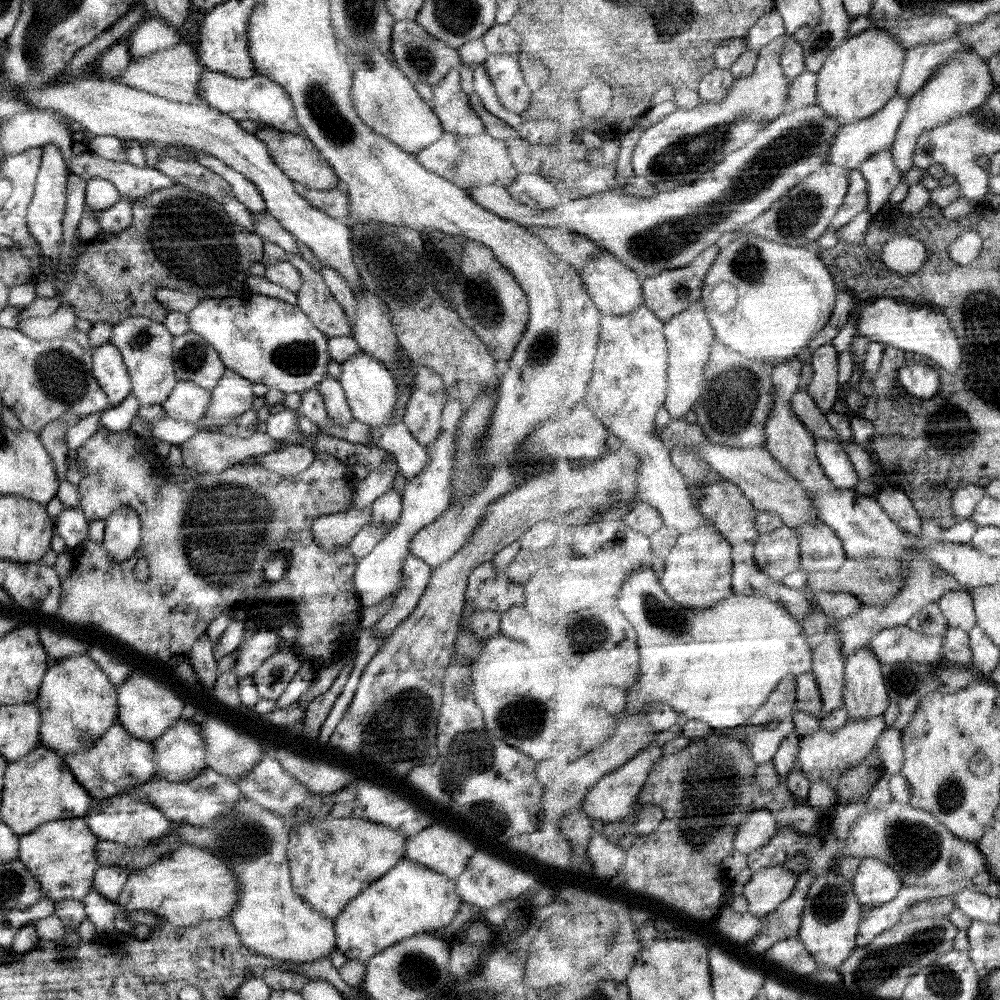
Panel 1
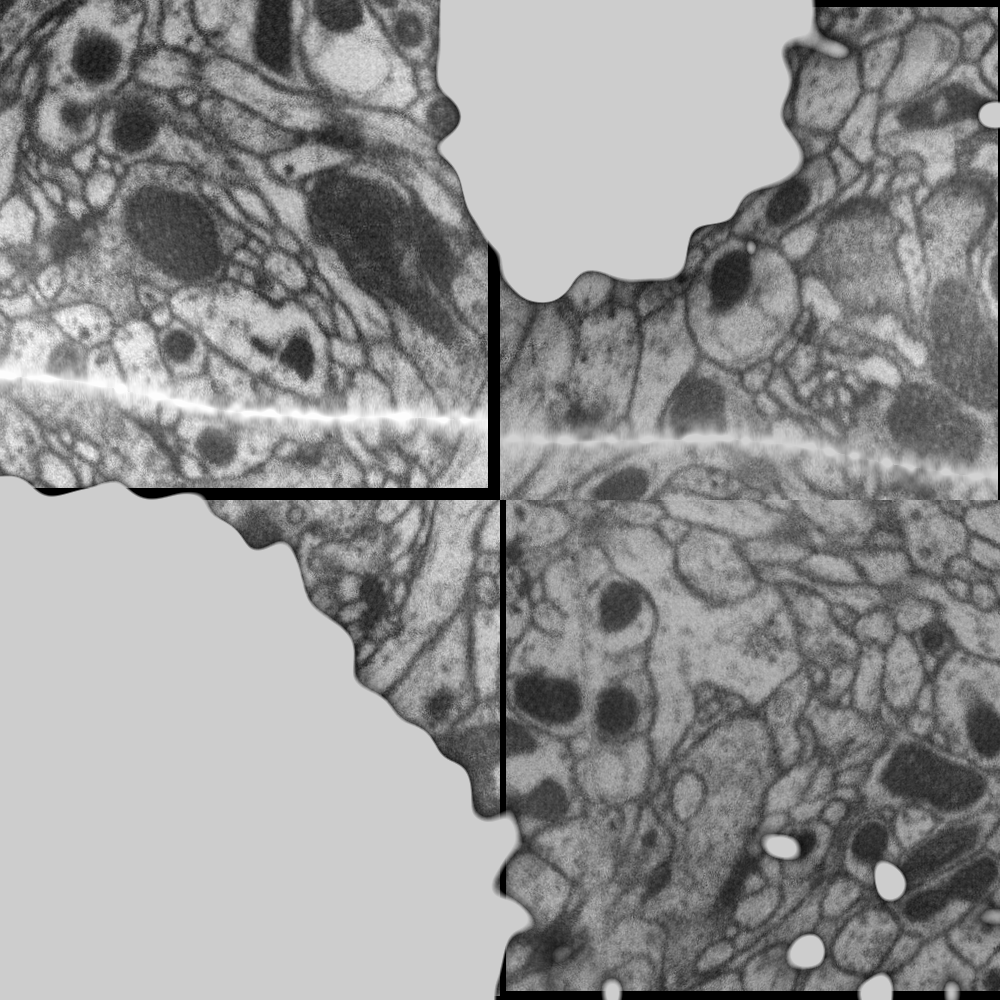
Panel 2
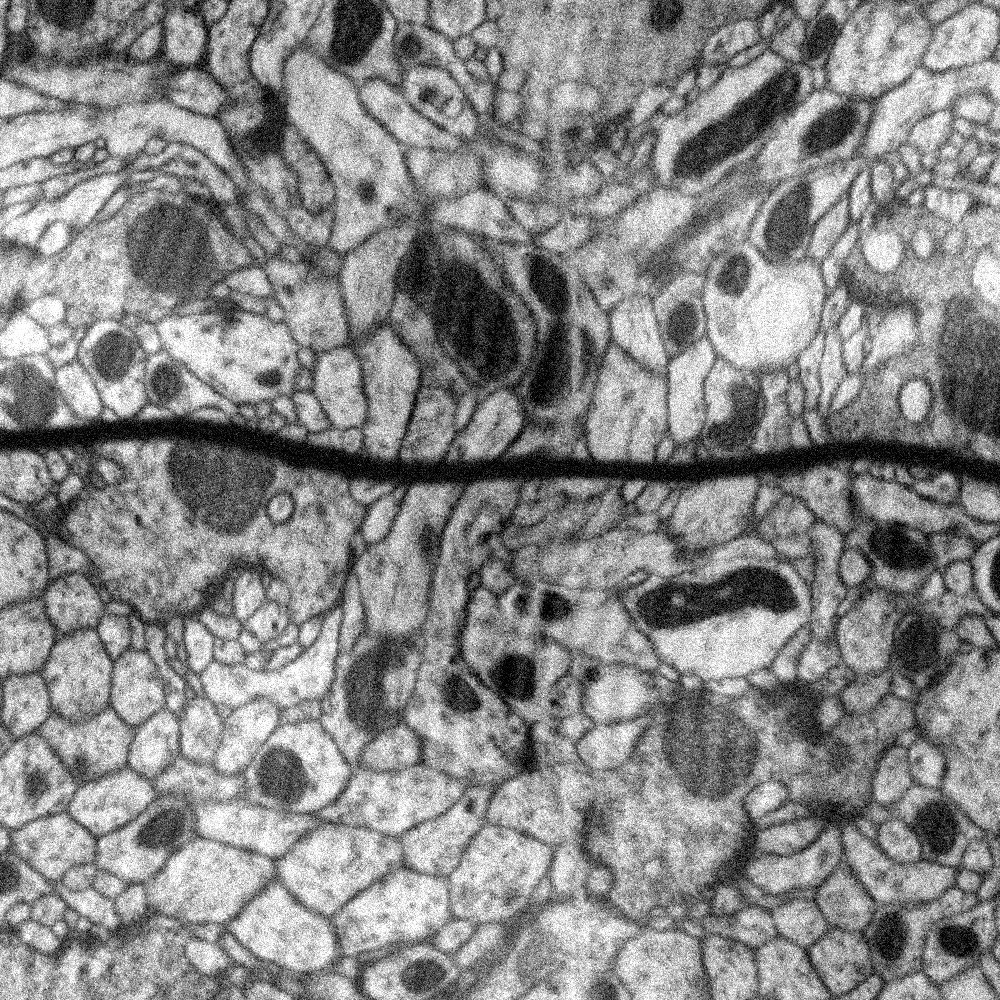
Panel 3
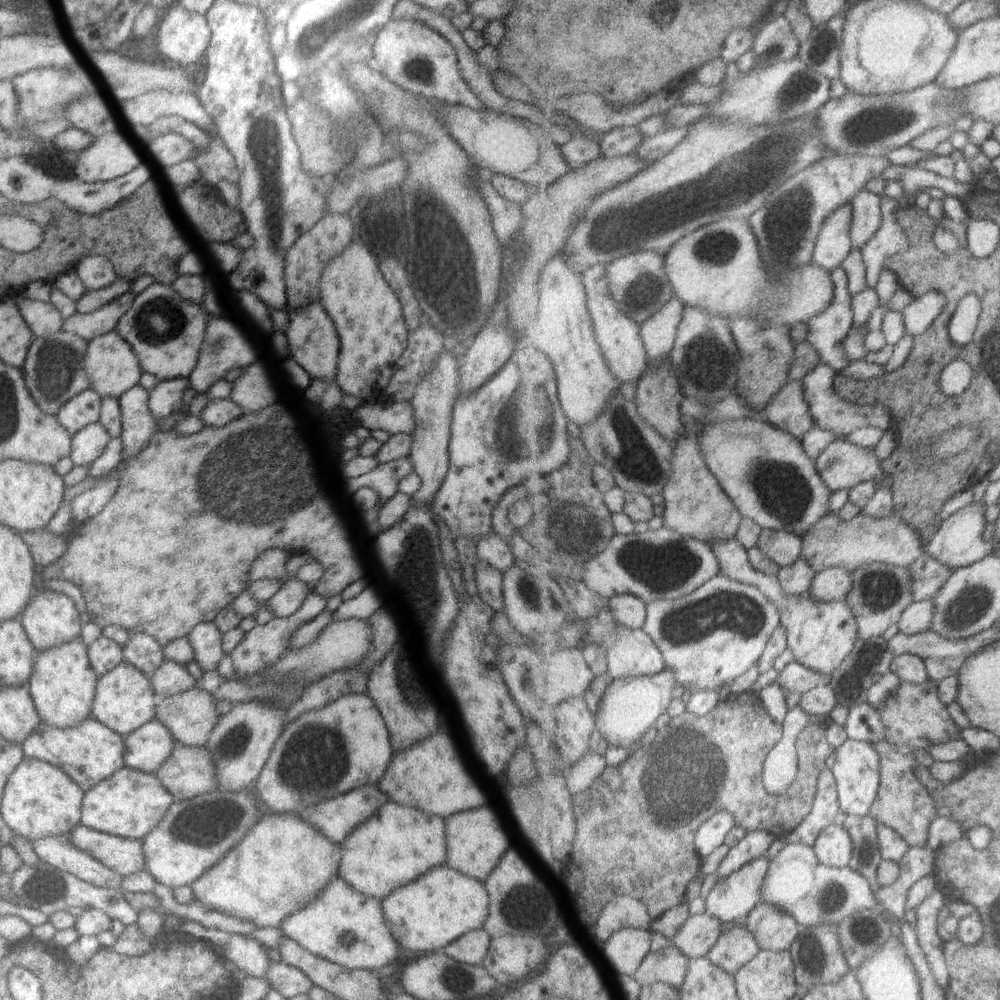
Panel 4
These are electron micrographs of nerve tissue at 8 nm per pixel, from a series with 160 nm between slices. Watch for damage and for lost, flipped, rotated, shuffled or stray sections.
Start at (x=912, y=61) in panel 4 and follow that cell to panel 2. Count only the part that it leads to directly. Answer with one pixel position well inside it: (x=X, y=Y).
(x=830, y=83)

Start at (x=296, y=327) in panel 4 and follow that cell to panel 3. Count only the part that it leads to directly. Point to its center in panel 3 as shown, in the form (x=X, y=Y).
(x=338, y=385)

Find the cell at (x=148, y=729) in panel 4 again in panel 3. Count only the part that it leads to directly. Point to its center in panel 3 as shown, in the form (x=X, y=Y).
(x=155, y=745)

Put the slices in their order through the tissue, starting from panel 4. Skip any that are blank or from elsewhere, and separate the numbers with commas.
4, 3, 1, 2

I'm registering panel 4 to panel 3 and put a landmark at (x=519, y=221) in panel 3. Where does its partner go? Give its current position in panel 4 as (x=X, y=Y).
(x=496, y=191)

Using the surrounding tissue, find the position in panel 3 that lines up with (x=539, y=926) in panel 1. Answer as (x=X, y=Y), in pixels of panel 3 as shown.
(x=540, y=915)

